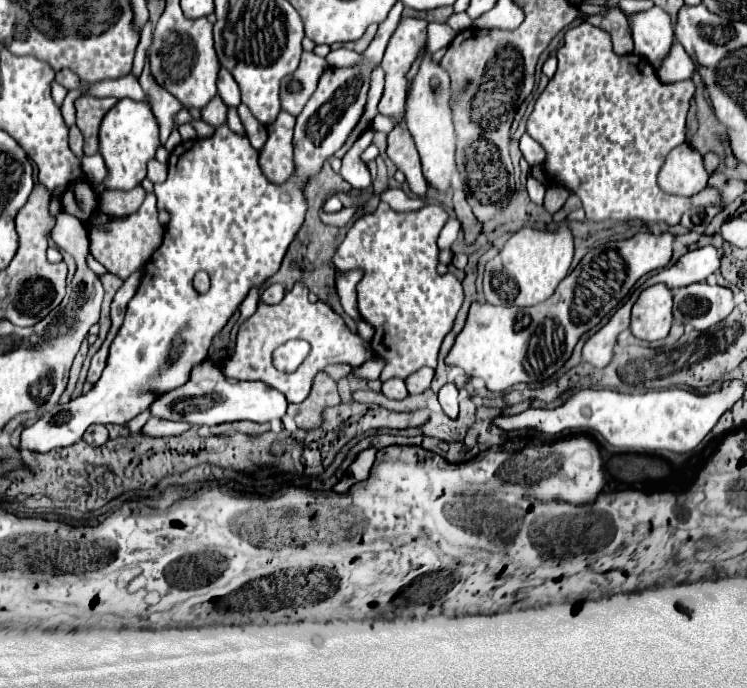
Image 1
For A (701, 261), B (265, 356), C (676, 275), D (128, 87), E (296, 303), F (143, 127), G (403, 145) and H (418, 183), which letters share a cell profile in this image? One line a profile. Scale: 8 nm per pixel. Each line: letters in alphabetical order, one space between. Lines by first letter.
A C
B E
D
F
G H

